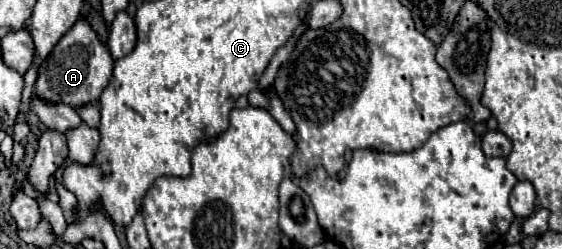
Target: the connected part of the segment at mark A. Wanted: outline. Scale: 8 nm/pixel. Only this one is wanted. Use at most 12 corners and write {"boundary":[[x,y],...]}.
{"boundary":[[89,21],[45,59],[35,93],[77,109],[99,101],[113,59]]}

